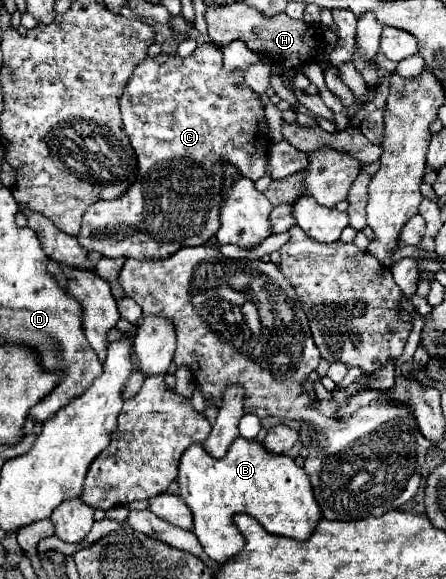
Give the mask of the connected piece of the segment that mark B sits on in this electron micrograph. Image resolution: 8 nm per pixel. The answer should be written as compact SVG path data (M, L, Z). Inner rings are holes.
M237 437L221 459L211 457L201 443L191 445L179 463L177 481L179 497L193 513L193 533L205 553L217 563L225 563L225 559L231 559L241 551L243 537L233 525L235 513L247 513L269 533L297 541L305 541L321 519L321 509L313 497L305 469L289 455L271 455L271 451L263 451L263 443L257 439ZM229 541L233 545L229 545Z

